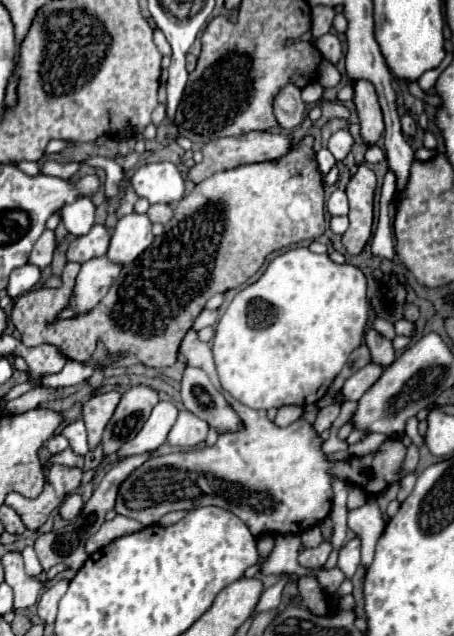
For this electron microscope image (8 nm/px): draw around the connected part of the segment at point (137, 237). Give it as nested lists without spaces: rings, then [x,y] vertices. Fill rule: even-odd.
[[[128,214],[118,220],[112,232],[108,260],[114,264],[128,264],[136,260],[154,240],[152,222],[146,214]]]

